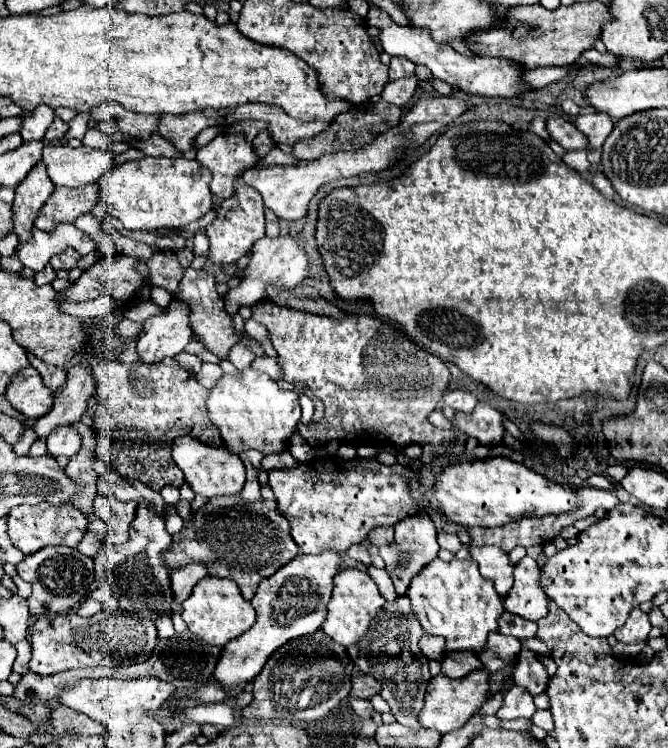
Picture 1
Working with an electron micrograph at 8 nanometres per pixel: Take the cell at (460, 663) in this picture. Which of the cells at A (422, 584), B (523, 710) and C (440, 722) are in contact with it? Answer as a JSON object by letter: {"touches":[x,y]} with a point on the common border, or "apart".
{"A":{"touches":[462,650]},"B":"apart","C":{"touches":[462,677]}}

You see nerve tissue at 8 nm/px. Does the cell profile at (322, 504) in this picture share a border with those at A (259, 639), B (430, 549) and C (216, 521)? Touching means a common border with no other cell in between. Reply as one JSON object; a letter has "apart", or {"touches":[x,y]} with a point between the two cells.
{"A":{"touches":[321,551]},"B":{"touches":[406,517]},"C":{"touches":[289,526]}}

